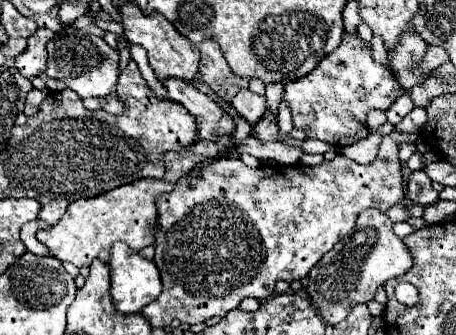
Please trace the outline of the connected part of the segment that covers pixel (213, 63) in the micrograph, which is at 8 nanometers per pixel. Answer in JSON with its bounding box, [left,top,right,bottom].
[199,39,249,101]

